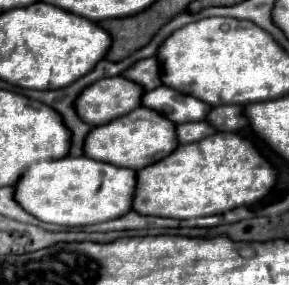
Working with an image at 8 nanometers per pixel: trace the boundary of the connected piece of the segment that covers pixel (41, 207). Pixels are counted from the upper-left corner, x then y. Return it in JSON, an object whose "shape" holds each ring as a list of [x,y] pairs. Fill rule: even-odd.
{"shape":[[[64,157],[58,161],[40,161],[26,169],[16,185],[16,201],[44,223],[64,227],[84,227],[118,219],[132,211],[136,195],[136,171],[116,167],[90,157]]]}

